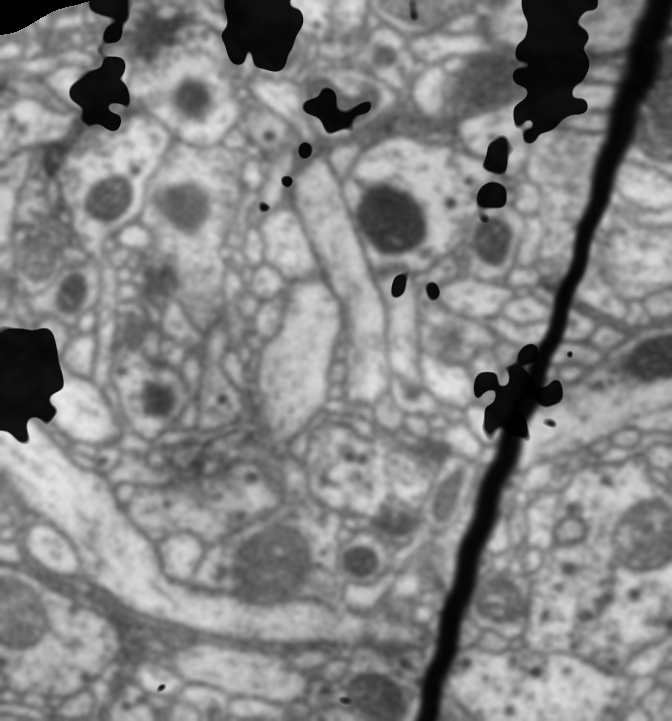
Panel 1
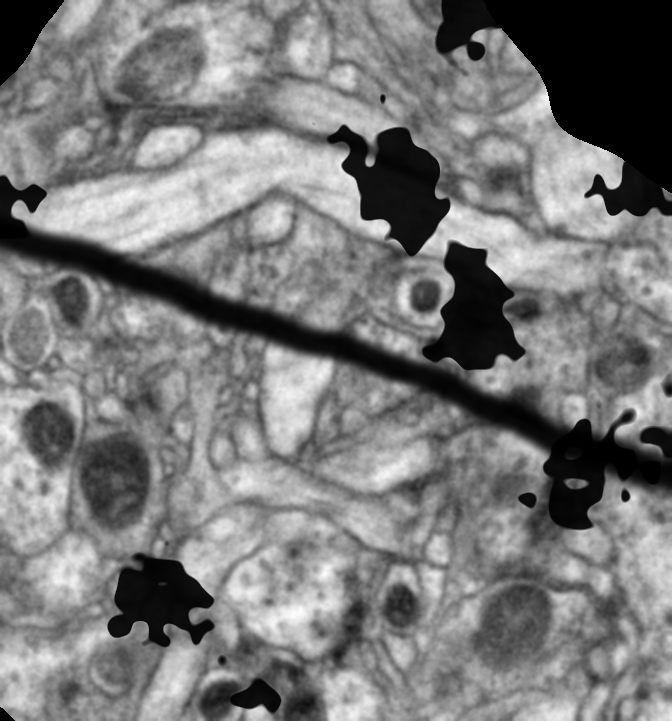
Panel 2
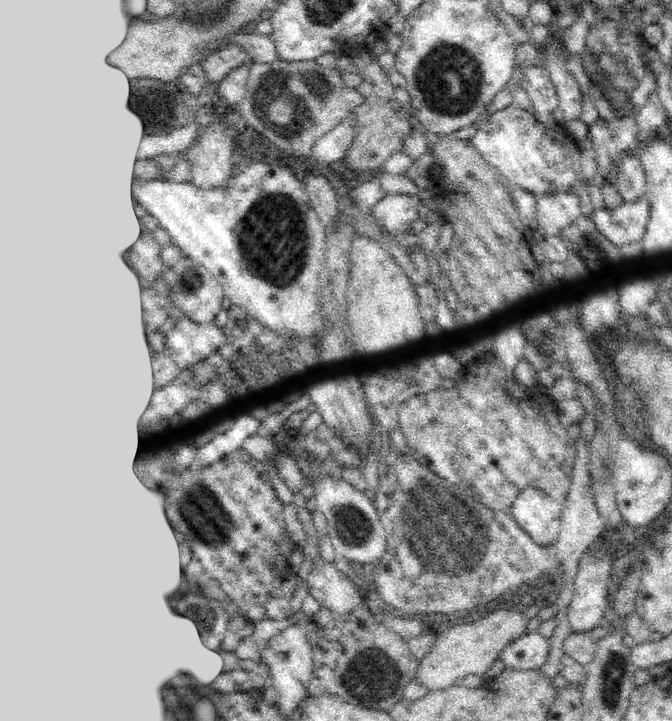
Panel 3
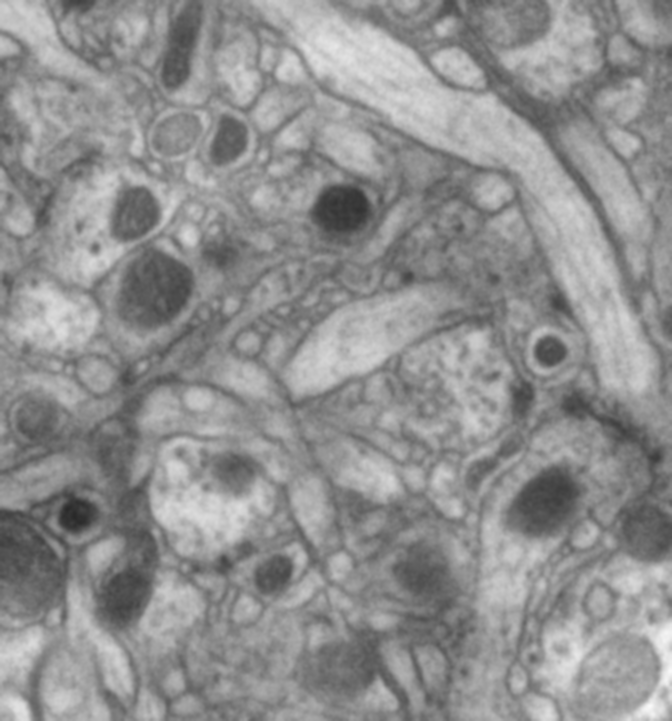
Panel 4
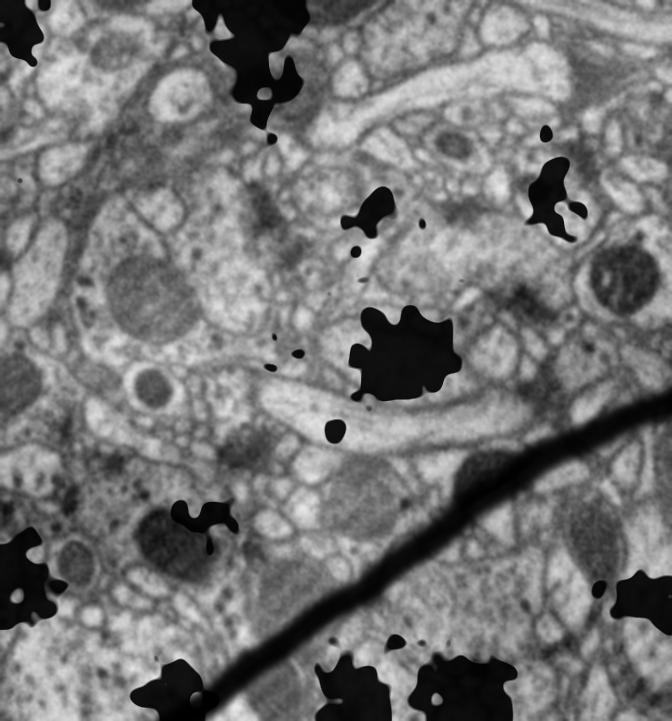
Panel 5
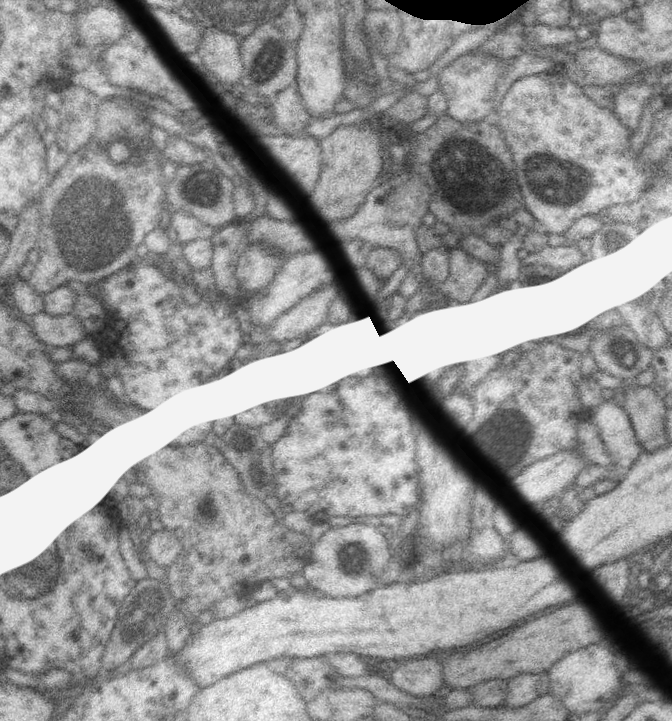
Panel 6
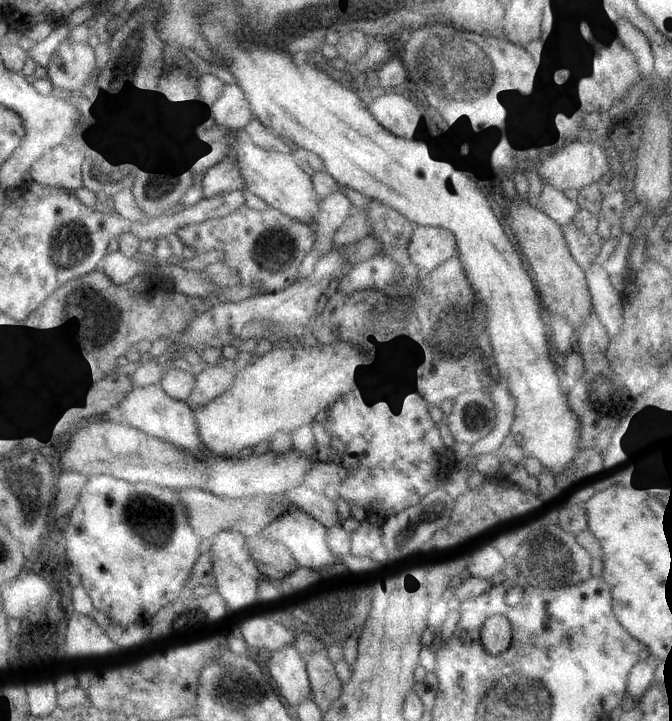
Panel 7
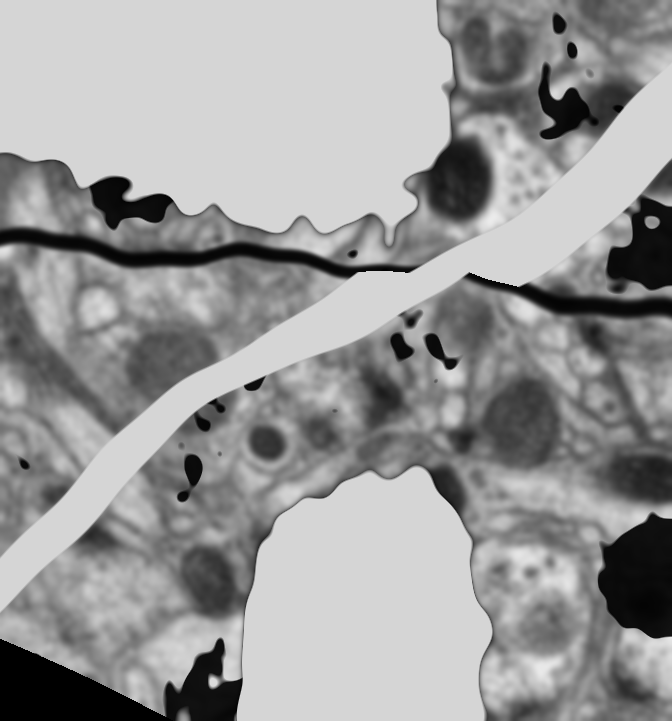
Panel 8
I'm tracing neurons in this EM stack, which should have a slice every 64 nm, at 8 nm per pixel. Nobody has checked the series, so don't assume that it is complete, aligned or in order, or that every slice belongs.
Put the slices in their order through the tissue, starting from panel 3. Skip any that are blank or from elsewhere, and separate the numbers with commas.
3, 5, 8, 1, 7, 4, 2, 6

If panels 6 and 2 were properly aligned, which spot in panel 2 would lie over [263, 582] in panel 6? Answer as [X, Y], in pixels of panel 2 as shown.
[508, 309]

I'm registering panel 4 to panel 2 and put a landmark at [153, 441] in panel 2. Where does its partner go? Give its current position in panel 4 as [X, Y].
[201, 292]

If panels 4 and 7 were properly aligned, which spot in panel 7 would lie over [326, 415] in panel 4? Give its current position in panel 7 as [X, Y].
[250, 470]

